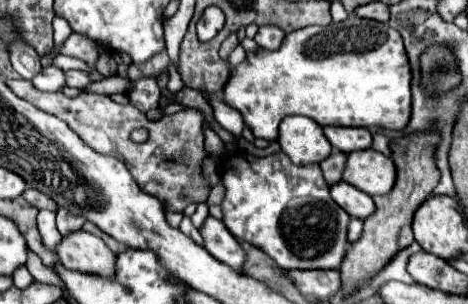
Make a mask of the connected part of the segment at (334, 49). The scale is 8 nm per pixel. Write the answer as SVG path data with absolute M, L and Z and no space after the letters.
M348 17L346 21L342 23L330 23L328 27L320 27L320 25L310 25L310 27L304 27L302 31L292 31L286 35L284 43L280 49L276 51L268 51L268 49L258 49L256 53L246 53L246 59L236 65L232 71L230 71L230 77L224 85L224 91L222 91L222 101L240 111L242 113L242 119L244 123L250 127L250 131L258 137L258 139L266 139L266 141L276 141L278 139L278 125L284 117L288 115L304 115L304 117L310 117L314 119L320 127L326 127L326 125L342 125L342 127L388 127L388 129L404 129L408 119L410 119L410 65L408 65L408 57L406 57L406 51L404 51L404 43L402 43L402 37L396 29L392 29L390 25L386 23L378 23L378 21L366 21L366 19L360 19L360 17Z

